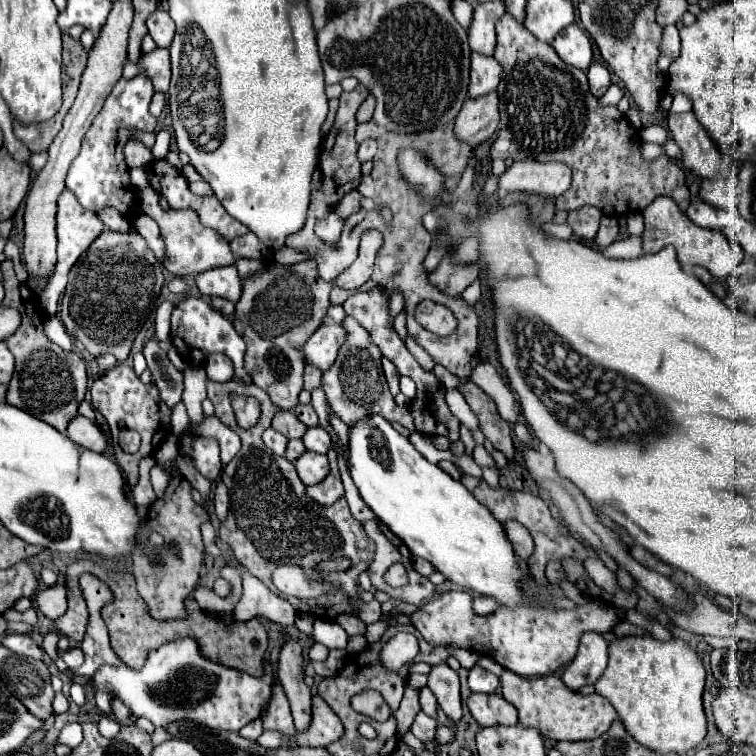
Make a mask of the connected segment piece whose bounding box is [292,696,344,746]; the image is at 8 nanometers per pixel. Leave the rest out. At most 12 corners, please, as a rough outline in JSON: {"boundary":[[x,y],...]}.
{"boundary":[[318,696],[312,722],[292,740],[300,746],[328,746],[342,736],[340,718]]}

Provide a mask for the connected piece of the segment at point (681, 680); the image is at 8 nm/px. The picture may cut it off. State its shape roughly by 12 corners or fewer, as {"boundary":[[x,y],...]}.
{"boundary":[[622,636],[594,688],[662,754],[706,736],[706,670],[680,638]]}

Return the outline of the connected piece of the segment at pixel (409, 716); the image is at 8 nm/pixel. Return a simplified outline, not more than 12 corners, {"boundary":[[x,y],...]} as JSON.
{"boundary":[[404,688],[400,708],[394,712],[398,734],[410,730],[420,712],[418,690]]}

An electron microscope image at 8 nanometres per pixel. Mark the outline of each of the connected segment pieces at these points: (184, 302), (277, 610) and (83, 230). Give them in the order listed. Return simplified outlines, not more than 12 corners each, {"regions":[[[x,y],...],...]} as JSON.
{"regions":[[[200,296],[172,310],[172,344],[190,366],[224,352],[238,380],[246,344],[232,320]],[[216,538],[222,560],[242,576],[244,592],[234,618],[256,614],[284,628],[295,626],[297,611],[248,574],[226,542]],[[64,188],[58,198],[58,264],[40,306],[56,314],[68,272],[104,222]]]}

